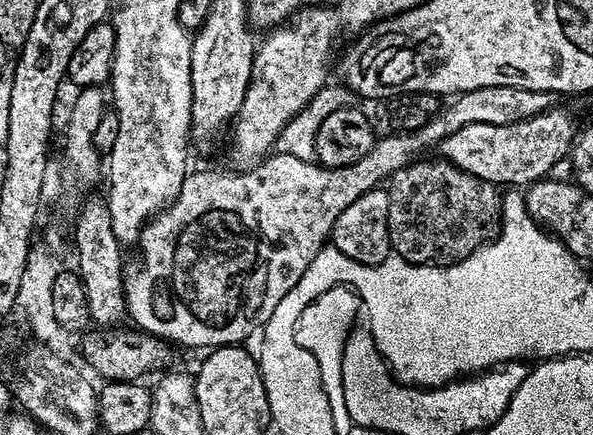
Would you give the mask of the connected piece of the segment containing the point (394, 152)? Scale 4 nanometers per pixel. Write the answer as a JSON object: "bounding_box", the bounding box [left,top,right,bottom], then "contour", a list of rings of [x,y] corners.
{"bounding_box":[125,86,556,348],"contour":[[[489,86],[488,88],[476,88],[467,94],[459,94],[451,102],[454,103],[451,106],[448,106],[448,104],[443,105],[434,118],[428,120],[423,127],[416,128],[415,131],[406,133],[390,132],[387,138],[379,137],[374,146],[361,160],[344,168],[332,168],[330,170],[327,166],[319,166],[317,161],[311,160],[309,157],[297,158],[285,152],[279,152],[279,154],[274,152],[263,158],[257,166],[242,168],[234,172],[238,174],[212,174],[204,170],[200,171],[199,174],[187,173],[184,184],[180,188],[174,203],[167,206],[166,209],[158,211],[143,226],[142,233],[138,236],[136,246],[137,249],[142,249],[142,271],[138,274],[139,294],[131,294],[130,292],[125,295],[129,313],[134,313],[133,325],[153,337],[161,338],[167,344],[173,344],[175,347],[178,345],[213,348],[245,343],[247,341],[245,338],[249,334],[255,333],[254,335],[257,335],[265,327],[266,321],[272,316],[272,312],[276,312],[276,304],[280,304],[280,300],[284,300],[285,294],[296,285],[296,280],[300,280],[300,276],[304,276],[304,268],[308,268],[308,264],[312,264],[312,260],[316,260],[316,252],[320,252],[333,235],[336,216],[340,216],[340,212],[344,212],[344,208],[348,208],[348,204],[352,204],[352,200],[360,200],[360,196],[364,192],[373,190],[379,184],[393,178],[397,170],[403,170],[403,168],[410,165],[412,160],[417,159],[421,155],[418,154],[421,150],[426,150],[429,146],[430,149],[437,147],[443,139],[452,136],[452,132],[460,132],[460,128],[464,128],[464,124],[516,124],[532,114],[543,114],[546,110],[551,109],[555,105],[556,98],[555,95],[545,90],[522,90],[519,86]]]}

